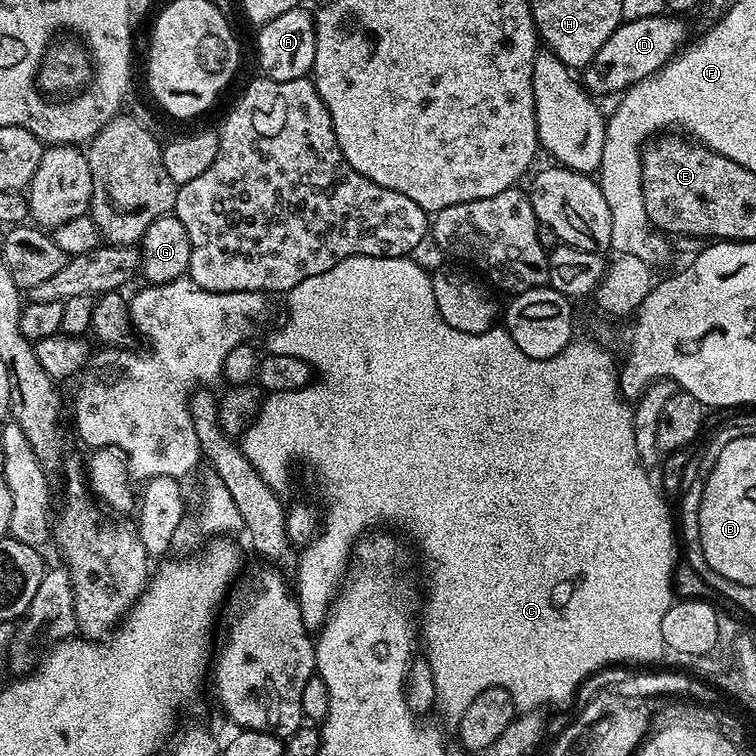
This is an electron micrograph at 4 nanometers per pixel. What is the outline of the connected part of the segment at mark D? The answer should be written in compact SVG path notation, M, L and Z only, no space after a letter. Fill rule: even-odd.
M676 14L624 20L620 27L614 30L614 34L610 34L606 46L602 46L598 54L594 54L591 64L583 69L584 87L597 97L604 96L607 92L623 94L630 86L642 82L648 76L656 75L673 56L685 47L689 39L687 38L688 28L680 20L683 19Z

